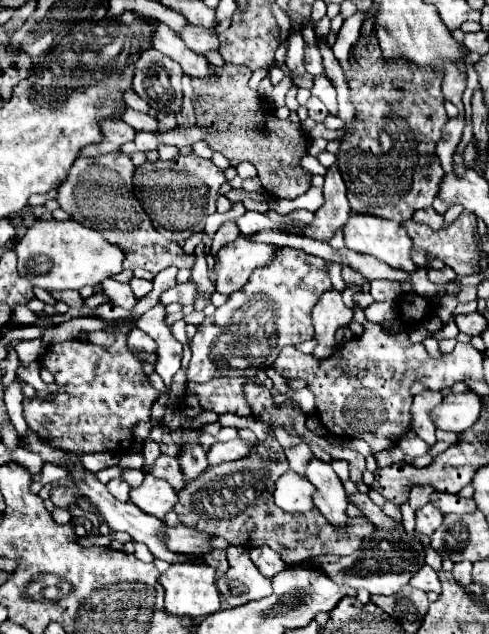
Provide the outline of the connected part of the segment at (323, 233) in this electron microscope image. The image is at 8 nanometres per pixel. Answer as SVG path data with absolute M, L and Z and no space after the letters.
M331 165L327 169L323 193L325 205L319 211L315 211L315 219L303 229L303 235L319 241L329 241L333 233L341 229L345 225L345 219L349 219L351 215L351 207L345 197L345 183L337 165Z

